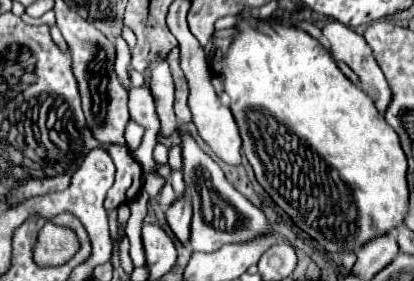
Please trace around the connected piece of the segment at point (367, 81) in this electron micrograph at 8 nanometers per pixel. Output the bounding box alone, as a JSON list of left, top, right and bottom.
[322,21,392,113]

